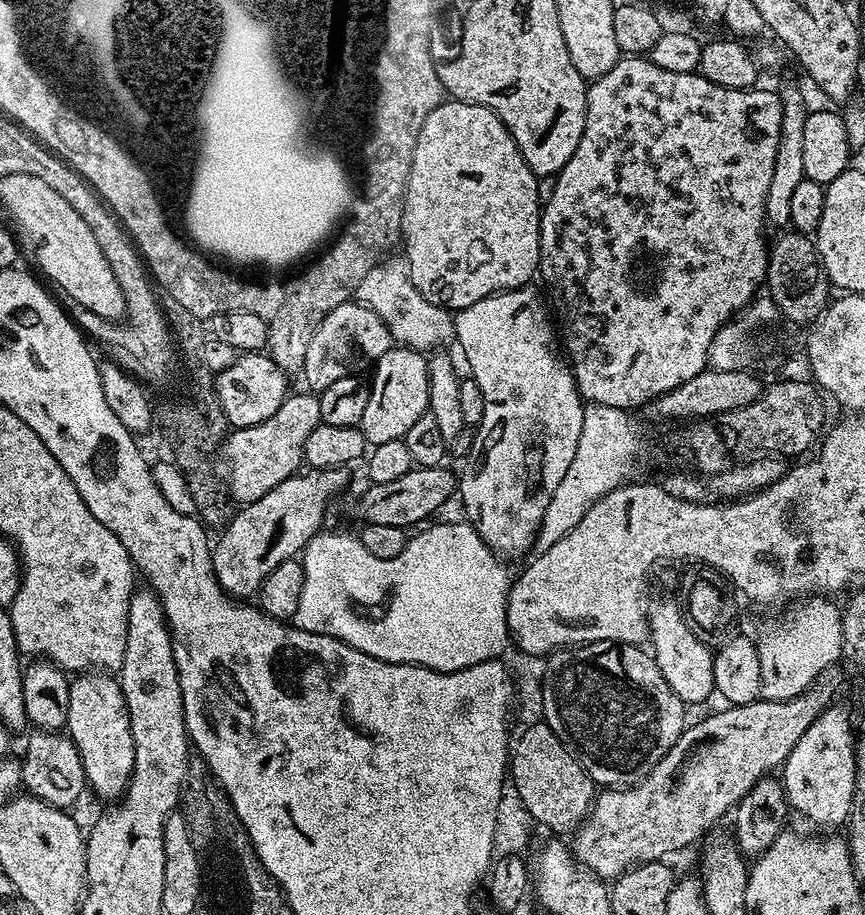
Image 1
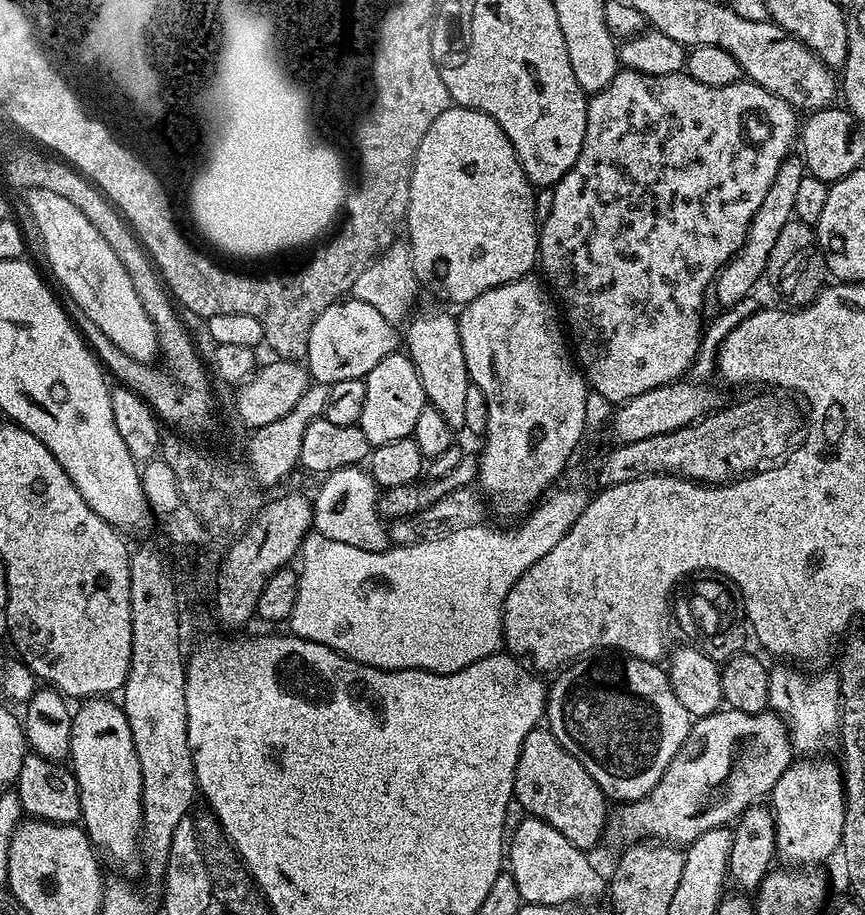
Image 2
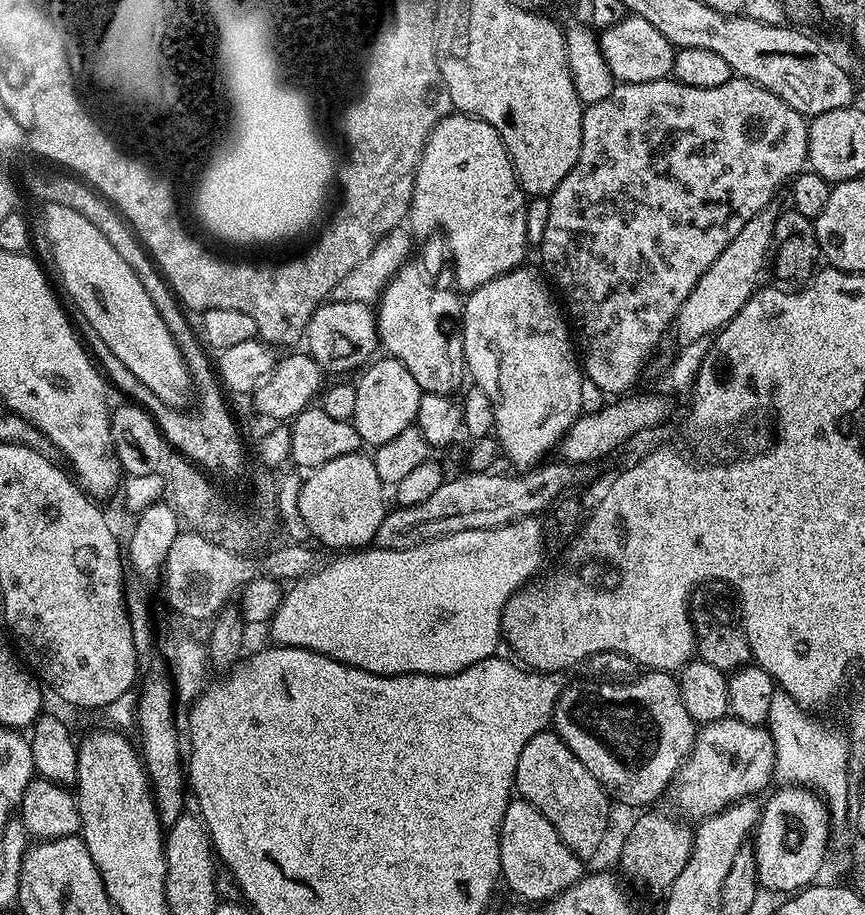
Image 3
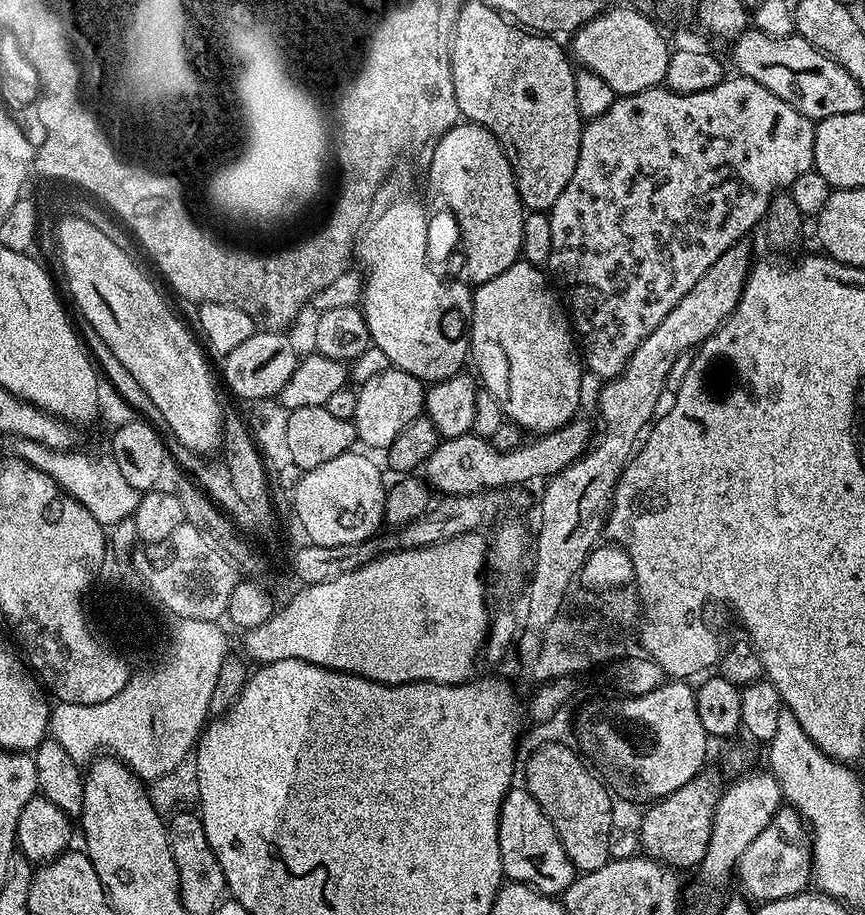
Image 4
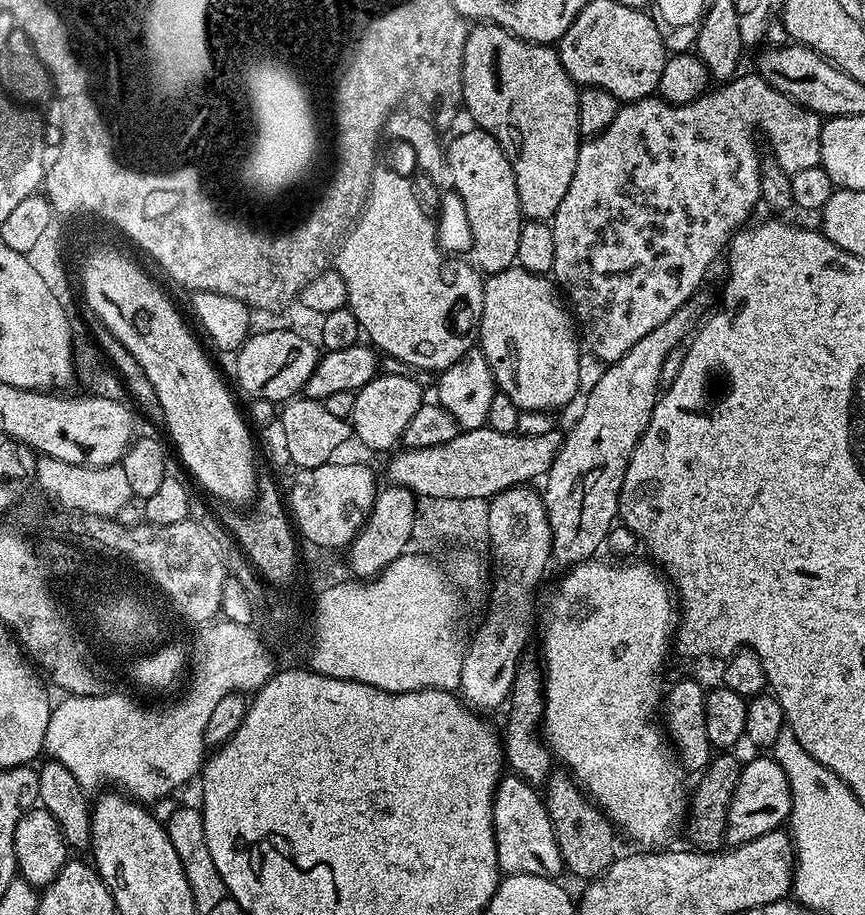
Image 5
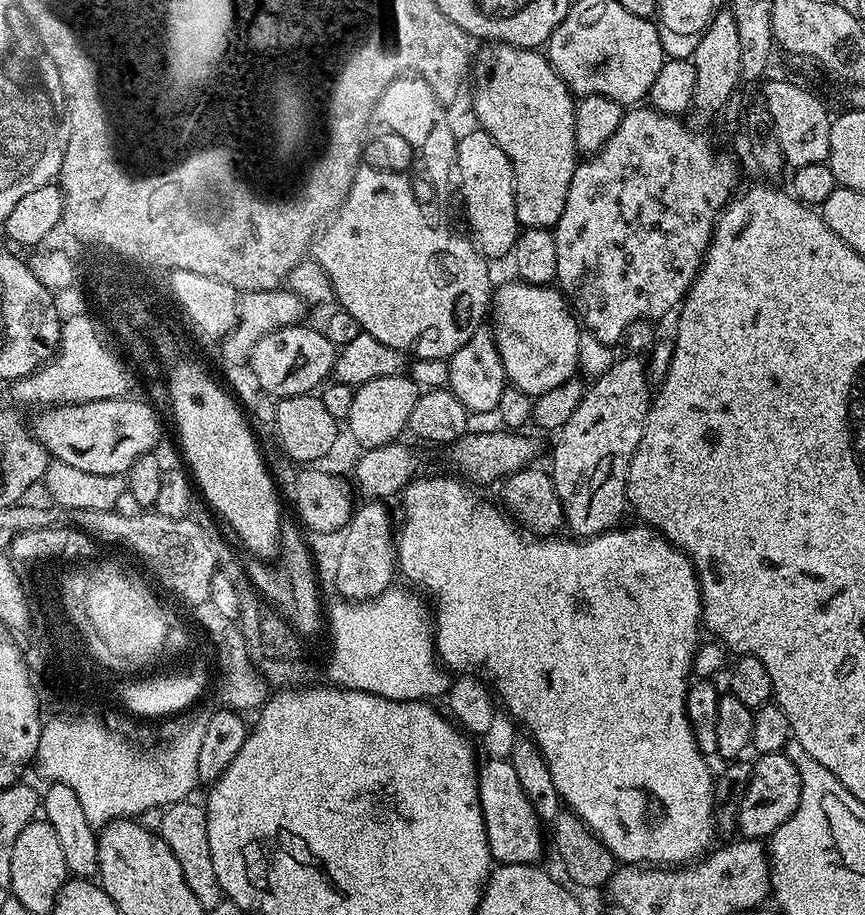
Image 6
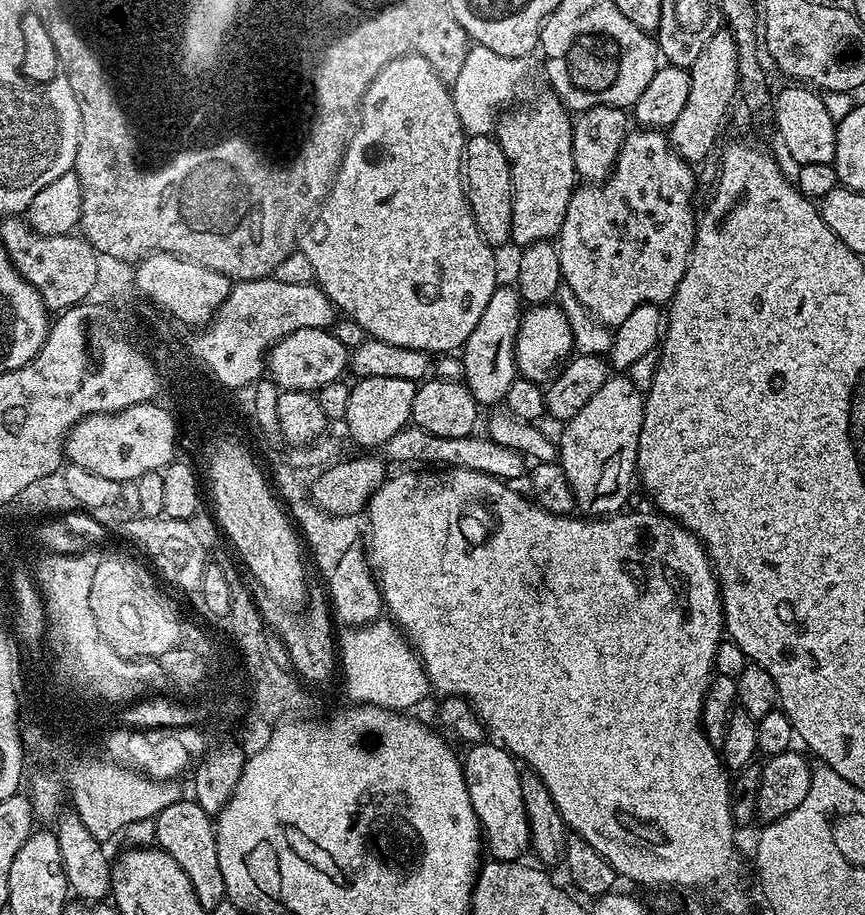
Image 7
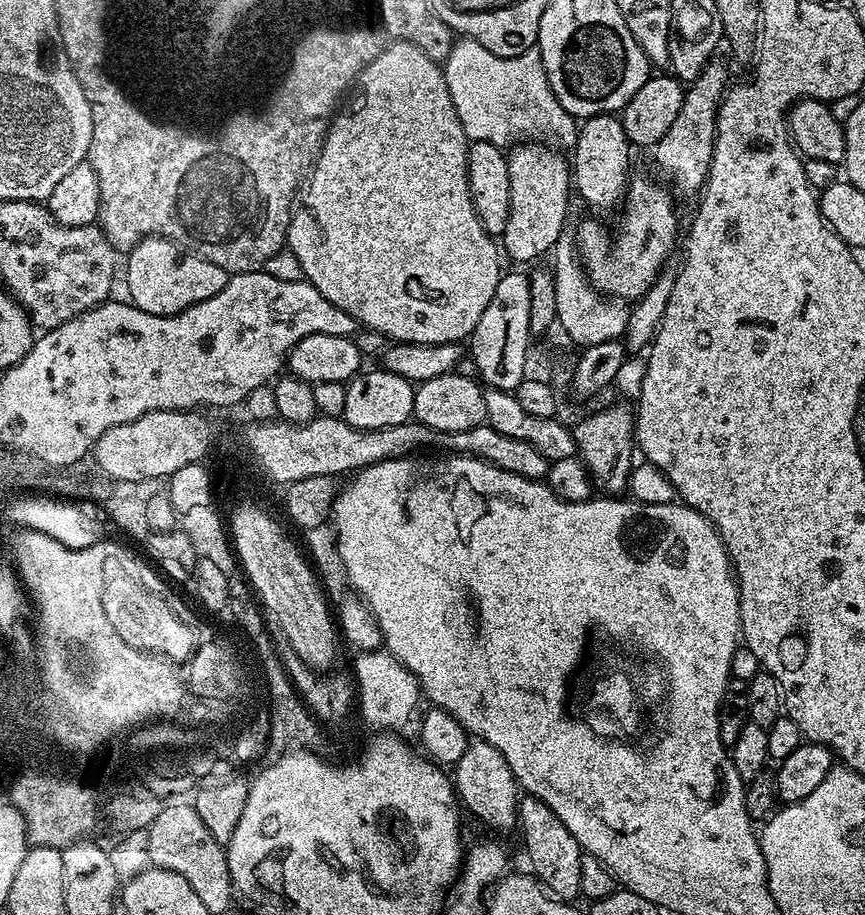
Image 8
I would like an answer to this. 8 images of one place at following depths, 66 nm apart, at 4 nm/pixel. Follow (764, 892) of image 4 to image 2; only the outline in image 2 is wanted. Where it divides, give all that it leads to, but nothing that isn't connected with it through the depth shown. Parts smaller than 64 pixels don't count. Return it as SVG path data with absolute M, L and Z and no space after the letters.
M797 759L778 778L770 793L776 820L776 851L784 860L824 860L840 848L844 833L842 768L832 760Z

